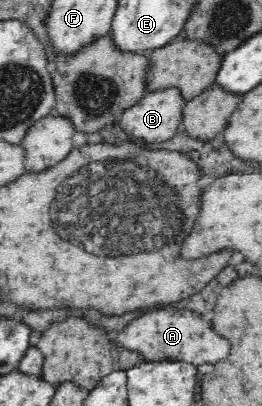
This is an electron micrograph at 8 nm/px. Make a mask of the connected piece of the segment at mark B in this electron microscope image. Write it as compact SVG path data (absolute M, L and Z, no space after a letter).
M176 88L147 91L135 106L124 110L116 123L130 137L146 142L170 140L182 126L186 104Z

